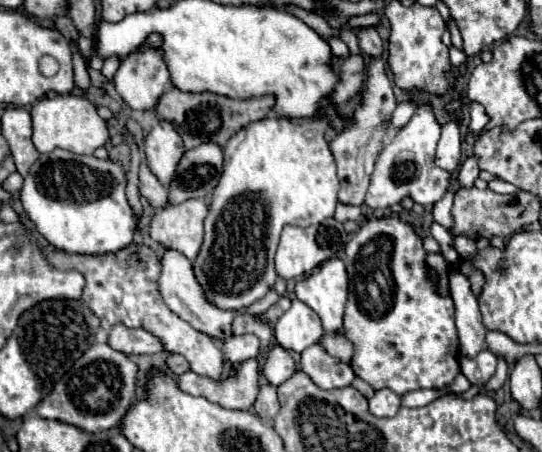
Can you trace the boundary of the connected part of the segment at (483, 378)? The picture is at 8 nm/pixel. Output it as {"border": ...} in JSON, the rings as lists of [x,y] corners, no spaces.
{"border":[[[484,349],[472,359],[460,357],[460,367],[472,385],[484,385],[496,371],[496,355],[490,349]]]}

